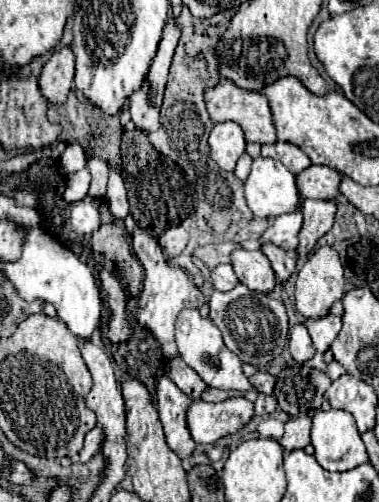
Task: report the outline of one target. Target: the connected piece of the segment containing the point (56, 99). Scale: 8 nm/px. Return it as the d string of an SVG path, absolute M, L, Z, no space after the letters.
M69 47L59 53L51 53L51 59L45 63L39 75L39 89L47 103L65 103L69 91L73 89L75 73L75 55Z

